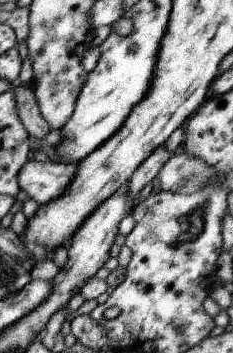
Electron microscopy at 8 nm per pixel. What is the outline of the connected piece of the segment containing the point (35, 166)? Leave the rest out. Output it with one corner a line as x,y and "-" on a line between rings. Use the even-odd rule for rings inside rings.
30,156
17,175
20,189
26,193
27,199
33,199
39,206
44,205
66,191
75,176
76,166
52,160
40,162

